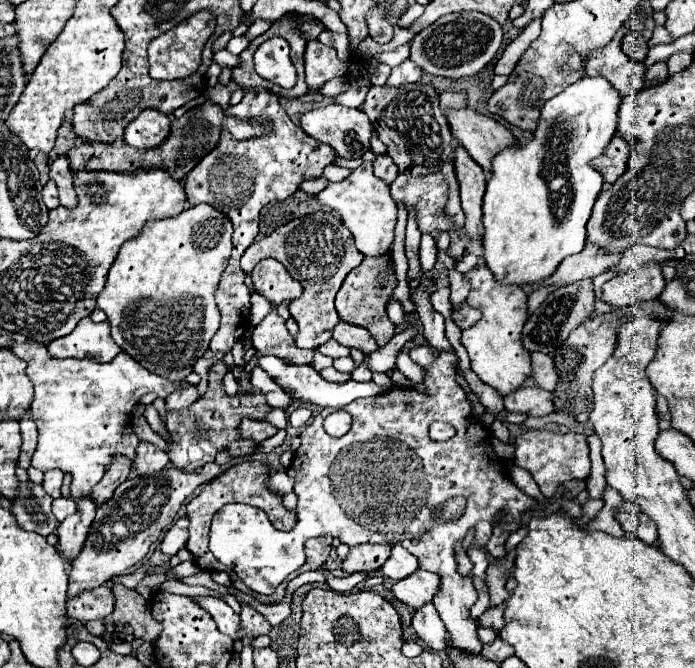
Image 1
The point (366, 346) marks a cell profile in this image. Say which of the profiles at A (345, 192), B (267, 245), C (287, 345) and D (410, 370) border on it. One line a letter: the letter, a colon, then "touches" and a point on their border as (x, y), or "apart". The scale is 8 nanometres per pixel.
A: apart
B: touches (333, 328)
C: apart
D: apart

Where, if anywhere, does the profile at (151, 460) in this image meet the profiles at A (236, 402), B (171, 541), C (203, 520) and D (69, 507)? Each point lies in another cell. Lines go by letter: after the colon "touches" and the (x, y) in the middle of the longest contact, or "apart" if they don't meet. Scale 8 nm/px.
A: touches (168, 457)
B: apart
C: apart
D: apart

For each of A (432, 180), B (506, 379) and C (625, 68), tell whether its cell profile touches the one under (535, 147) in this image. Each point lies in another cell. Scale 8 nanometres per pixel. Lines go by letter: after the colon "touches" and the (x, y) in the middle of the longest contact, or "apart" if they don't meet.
A: apart
B: touches (498, 279)
C: touches (607, 81)

